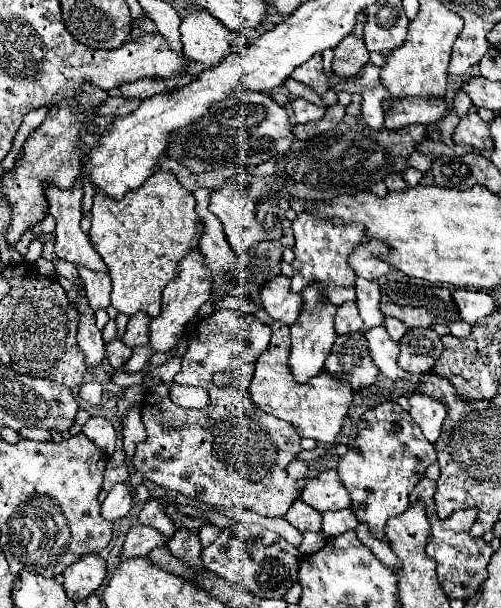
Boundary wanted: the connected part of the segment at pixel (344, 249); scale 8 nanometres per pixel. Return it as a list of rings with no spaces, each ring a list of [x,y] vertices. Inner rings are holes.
[[[299,213],[293,221],[295,231],[295,261],[293,261],[293,285],[291,289],[301,293],[305,285],[321,283],[325,287],[325,295],[331,303],[341,305],[345,301],[355,301],[355,275],[349,267],[347,259],[365,239],[365,225],[361,223],[345,223],[341,219],[317,219],[313,213]]]

